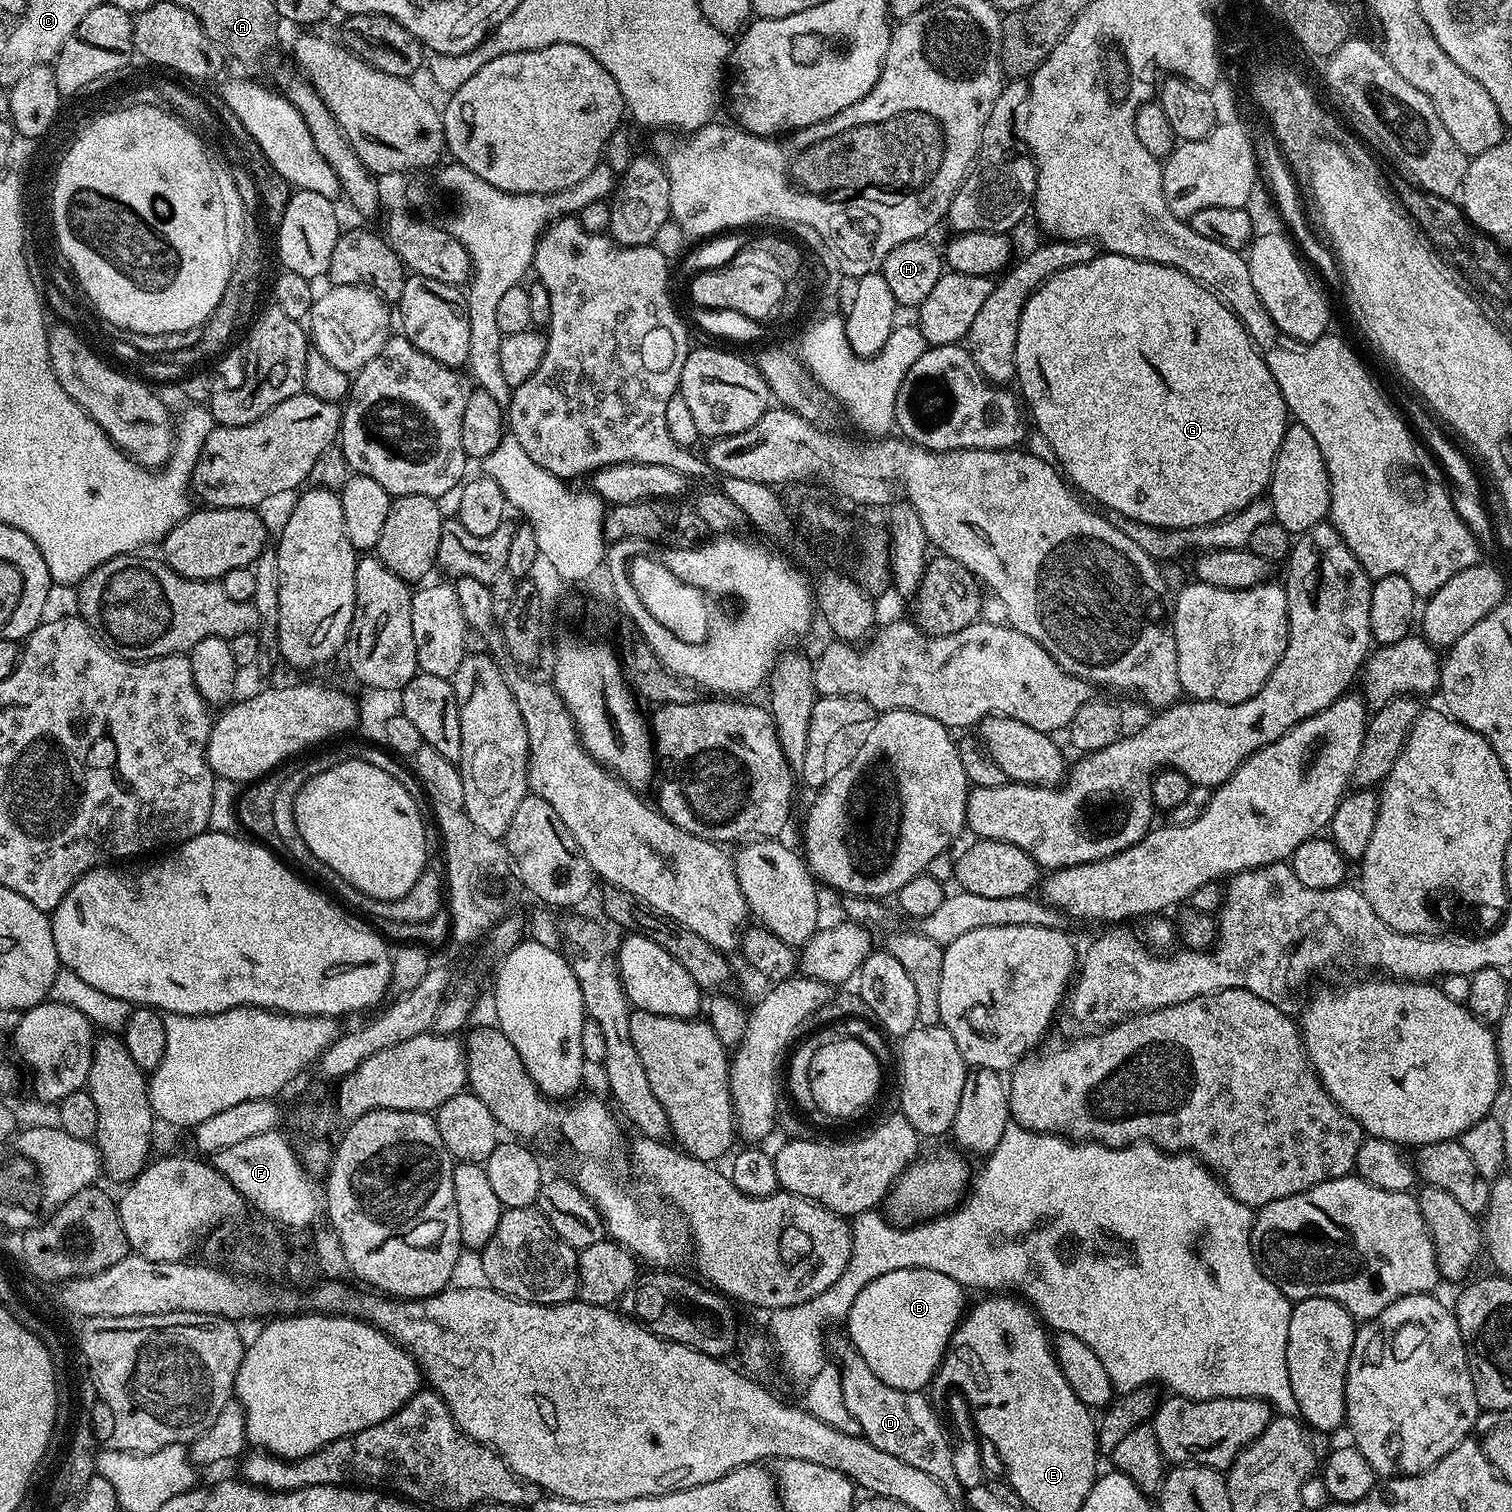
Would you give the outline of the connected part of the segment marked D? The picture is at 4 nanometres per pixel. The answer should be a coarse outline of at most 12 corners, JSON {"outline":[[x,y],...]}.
{"outline":[[836,1348],[846,1409],[878,1450],[965,1495],[953,1441],[923,1391]]}

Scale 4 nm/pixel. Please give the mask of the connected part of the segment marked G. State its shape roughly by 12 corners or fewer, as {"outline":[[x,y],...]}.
{"outline":[[1182,270],[1030,294],[1015,379],[1071,487],[1206,526],[1290,413]]}

